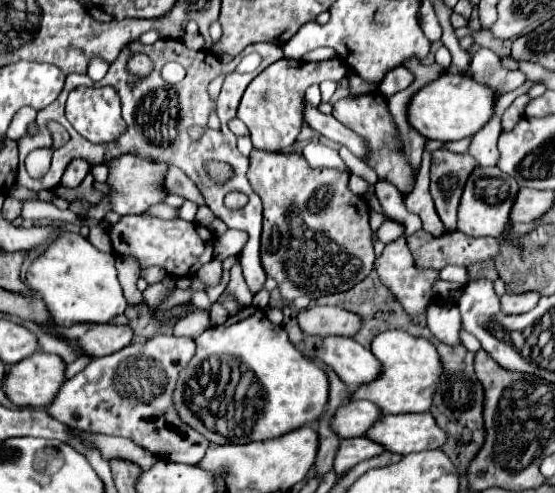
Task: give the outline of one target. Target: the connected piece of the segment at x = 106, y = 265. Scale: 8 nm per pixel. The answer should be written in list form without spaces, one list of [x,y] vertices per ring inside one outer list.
[[[61,234],[53,240],[47,252],[31,264],[27,284],[45,300],[51,318],[63,326],[71,326],[75,322],[111,322],[127,308],[117,278],[115,256],[99,252],[81,234]]]

